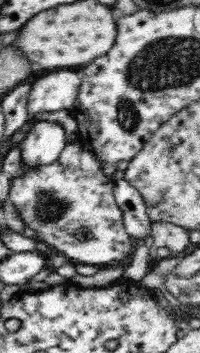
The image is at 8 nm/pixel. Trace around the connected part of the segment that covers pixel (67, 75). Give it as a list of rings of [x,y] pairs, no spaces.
[[[62,68],[47,71],[33,82],[28,100],[28,117],[34,113],[54,113],[68,110],[81,89],[81,74],[76,69]]]

